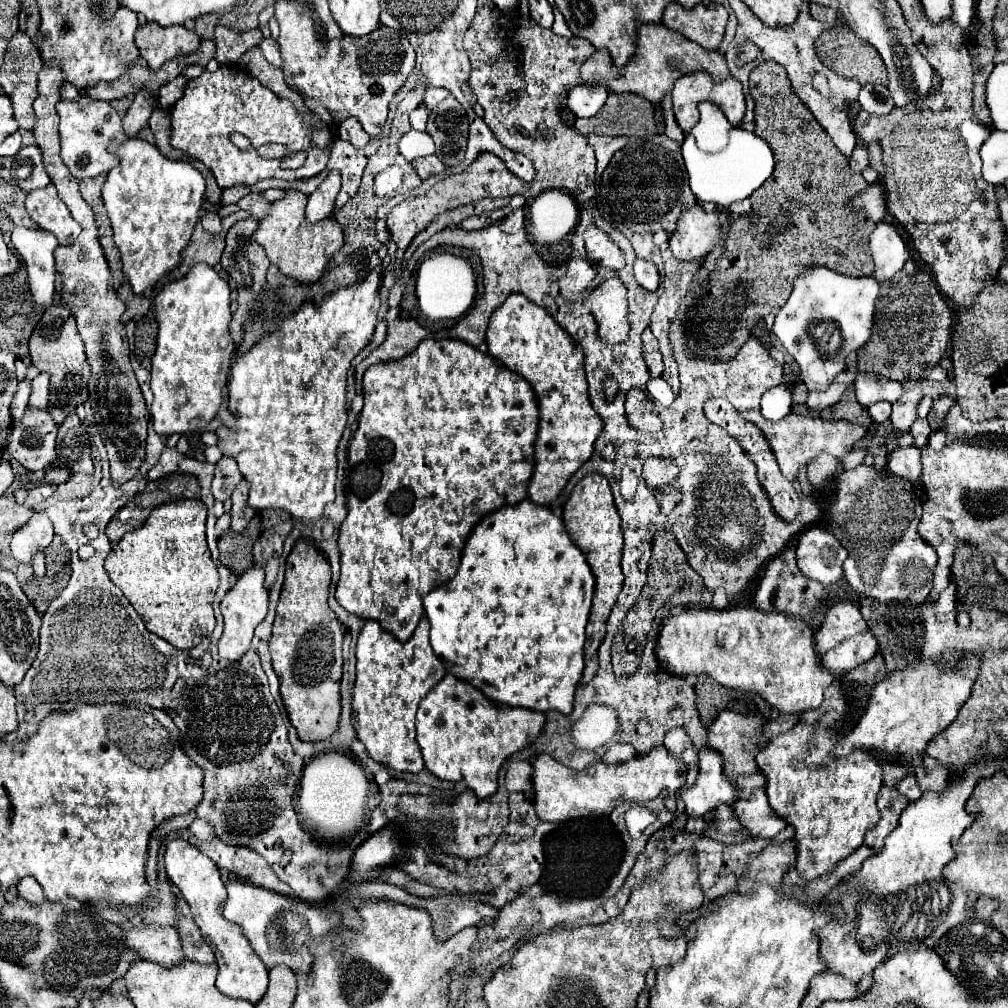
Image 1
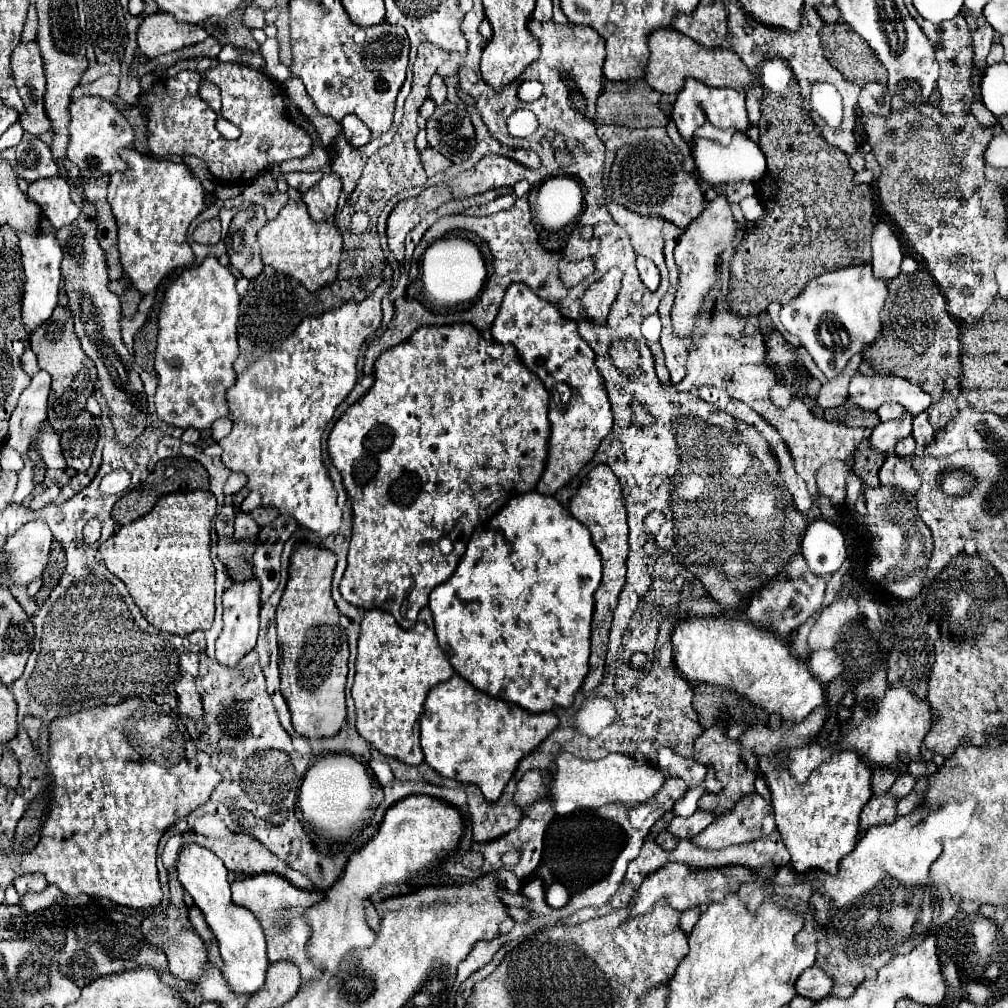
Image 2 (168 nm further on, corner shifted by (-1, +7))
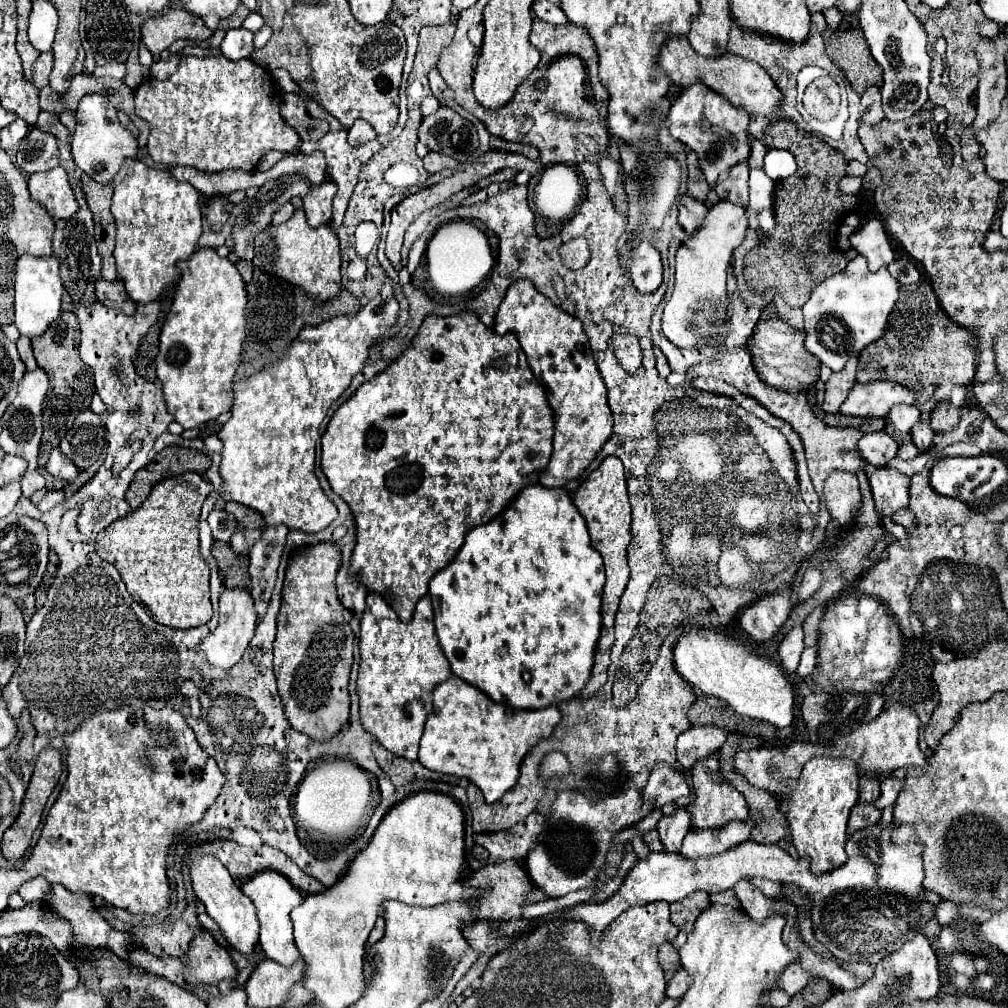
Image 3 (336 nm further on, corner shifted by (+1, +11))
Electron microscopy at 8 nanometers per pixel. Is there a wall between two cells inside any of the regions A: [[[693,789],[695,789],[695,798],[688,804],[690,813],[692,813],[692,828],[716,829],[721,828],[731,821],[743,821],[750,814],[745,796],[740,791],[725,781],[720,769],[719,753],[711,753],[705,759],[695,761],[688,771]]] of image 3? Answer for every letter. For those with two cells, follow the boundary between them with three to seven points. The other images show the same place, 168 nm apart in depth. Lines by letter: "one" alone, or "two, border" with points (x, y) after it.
A: one

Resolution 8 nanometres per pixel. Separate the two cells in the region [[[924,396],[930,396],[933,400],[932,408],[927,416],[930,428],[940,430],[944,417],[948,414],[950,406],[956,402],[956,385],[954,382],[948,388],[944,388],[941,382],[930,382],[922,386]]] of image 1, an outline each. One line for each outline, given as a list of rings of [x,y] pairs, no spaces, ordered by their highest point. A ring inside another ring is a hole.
[[[930,382],[930,384],[924,384],[922,389],[924,392],[924,396],[922,396],[922,398],[930,396],[933,400],[933,404],[934,400],[936,400],[936,398],[940,398],[940,396],[952,396],[952,398],[954,398],[954,403],[956,402],[956,385],[954,382],[948,388],[944,388],[941,382]]]
[[[940,396],[934,400],[932,408],[927,416],[927,421],[929,422],[930,428],[932,430],[940,430],[942,428],[942,422],[944,422],[944,417],[948,414],[950,406],[954,404],[954,398],[952,396]]]

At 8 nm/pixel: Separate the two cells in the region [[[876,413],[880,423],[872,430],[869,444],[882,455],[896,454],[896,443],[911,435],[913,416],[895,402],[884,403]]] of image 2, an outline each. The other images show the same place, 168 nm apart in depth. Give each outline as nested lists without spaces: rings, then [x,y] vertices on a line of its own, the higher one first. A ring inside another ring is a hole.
[[[888,402],[884,403],[882,407],[879,407],[876,413],[880,422],[882,422],[901,419],[904,417],[906,410],[895,402]]]
[[[906,412],[901,419],[880,422],[868,438],[871,448],[886,456],[896,454],[896,443],[911,435],[912,419],[911,413]]]

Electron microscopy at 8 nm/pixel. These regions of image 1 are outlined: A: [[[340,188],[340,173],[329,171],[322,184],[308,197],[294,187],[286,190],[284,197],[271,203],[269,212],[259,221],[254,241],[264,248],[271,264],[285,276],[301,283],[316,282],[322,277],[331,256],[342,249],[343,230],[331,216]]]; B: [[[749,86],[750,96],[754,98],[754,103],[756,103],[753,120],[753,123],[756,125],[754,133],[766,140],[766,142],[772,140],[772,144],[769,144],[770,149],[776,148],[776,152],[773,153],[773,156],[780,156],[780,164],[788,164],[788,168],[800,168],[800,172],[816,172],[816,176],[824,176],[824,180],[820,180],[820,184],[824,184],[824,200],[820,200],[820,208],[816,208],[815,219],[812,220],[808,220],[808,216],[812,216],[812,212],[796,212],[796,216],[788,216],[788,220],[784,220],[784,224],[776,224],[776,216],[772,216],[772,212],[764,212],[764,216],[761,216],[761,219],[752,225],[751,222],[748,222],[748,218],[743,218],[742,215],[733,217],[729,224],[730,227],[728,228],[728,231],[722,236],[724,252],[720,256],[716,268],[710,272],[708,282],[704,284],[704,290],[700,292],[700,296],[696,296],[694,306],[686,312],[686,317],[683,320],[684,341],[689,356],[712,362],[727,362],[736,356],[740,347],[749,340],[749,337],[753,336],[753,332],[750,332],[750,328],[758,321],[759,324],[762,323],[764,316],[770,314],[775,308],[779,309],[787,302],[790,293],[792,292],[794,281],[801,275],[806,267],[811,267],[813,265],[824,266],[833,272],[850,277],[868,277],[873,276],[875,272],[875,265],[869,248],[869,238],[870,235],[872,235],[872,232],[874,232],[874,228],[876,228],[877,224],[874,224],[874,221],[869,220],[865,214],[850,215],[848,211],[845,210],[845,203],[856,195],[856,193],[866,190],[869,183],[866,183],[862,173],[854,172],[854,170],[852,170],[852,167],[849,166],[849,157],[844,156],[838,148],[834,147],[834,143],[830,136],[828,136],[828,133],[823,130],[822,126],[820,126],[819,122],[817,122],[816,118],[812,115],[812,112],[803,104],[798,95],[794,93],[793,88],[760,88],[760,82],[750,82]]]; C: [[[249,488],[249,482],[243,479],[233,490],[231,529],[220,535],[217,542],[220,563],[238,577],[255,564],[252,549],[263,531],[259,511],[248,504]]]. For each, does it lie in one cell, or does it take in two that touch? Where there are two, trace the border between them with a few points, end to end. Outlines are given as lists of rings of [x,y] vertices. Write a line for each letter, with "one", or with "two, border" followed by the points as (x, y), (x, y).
A: two, border (307, 197), (304, 212), (311, 222), (331, 216)
B: one
C: two, border (255, 511), (241, 531), (231, 529)

